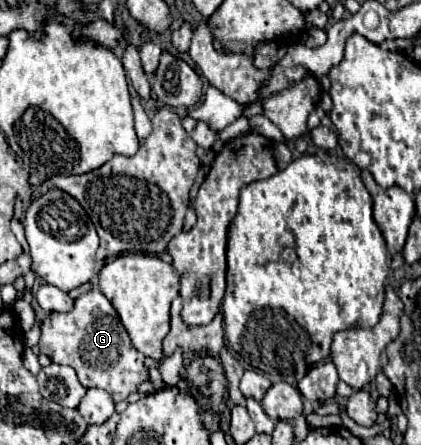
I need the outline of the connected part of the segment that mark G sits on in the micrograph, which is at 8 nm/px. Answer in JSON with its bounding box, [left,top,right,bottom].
[40,287,148,401]

